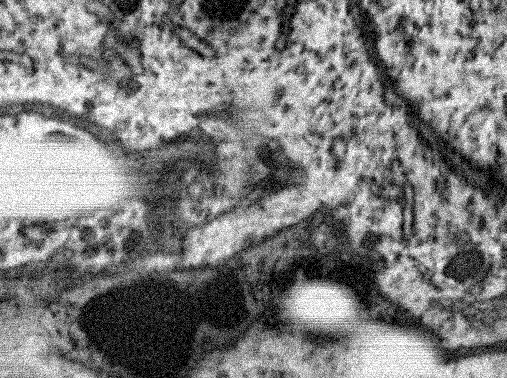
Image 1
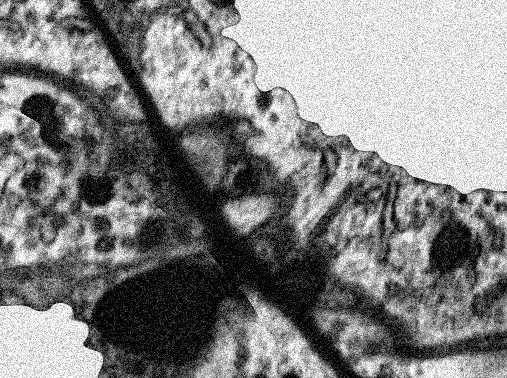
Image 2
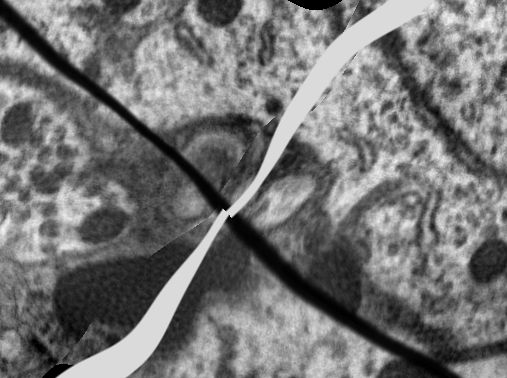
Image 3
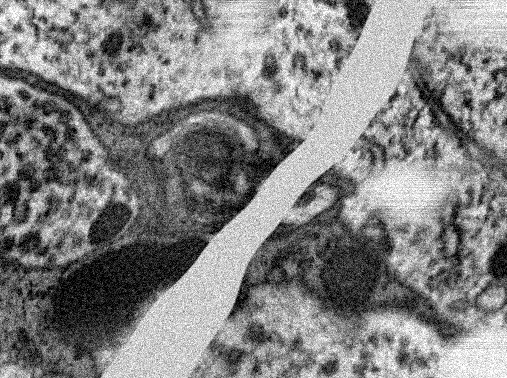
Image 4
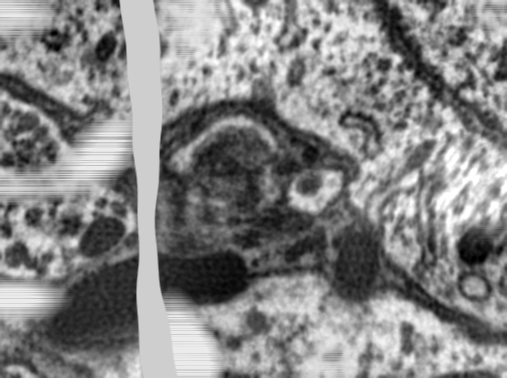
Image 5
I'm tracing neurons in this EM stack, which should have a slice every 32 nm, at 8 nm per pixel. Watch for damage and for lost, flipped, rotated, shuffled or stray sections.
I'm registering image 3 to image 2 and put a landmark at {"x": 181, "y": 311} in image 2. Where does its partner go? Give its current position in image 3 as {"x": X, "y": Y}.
{"x": 151, "y": 291}

